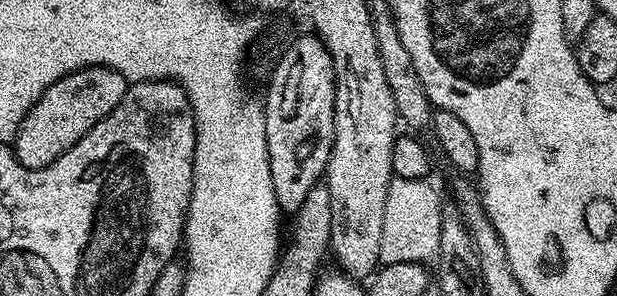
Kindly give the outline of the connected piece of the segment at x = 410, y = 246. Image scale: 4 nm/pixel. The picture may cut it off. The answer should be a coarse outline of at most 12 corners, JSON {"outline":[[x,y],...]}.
{"outline":[[394,177],[381,263],[436,260],[442,196]]}

